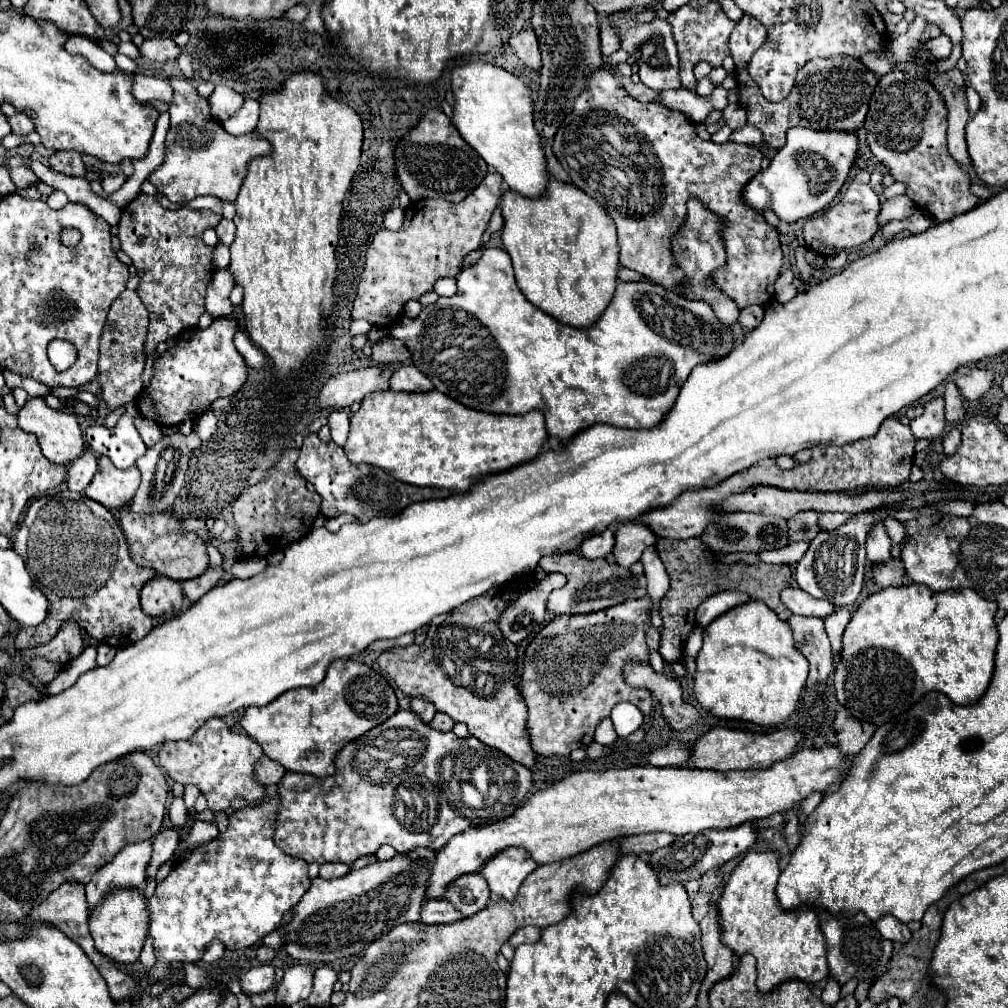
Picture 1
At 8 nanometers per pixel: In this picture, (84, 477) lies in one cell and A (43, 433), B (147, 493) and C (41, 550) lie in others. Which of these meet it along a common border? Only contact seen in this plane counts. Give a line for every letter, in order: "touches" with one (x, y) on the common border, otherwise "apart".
A: touches (75, 459)
B: apart
C: touches (75, 492)

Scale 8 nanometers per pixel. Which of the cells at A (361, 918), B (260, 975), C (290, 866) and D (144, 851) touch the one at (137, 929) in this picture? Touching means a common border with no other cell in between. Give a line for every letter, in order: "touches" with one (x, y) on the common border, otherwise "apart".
A: apart
B: apart
C: touches (148, 917)
D: touches (113, 892)

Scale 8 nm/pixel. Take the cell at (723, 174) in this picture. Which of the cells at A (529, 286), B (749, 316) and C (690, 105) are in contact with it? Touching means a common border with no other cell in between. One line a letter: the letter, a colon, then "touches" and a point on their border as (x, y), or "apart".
A: touches (607, 214)
B: touches (752, 305)
C: touches (677, 110)

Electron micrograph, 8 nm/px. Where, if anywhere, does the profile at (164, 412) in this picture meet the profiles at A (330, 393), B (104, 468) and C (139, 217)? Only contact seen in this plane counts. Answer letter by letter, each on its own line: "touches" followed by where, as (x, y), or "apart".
A: apart
B: apart
C: touches (186, 330)

